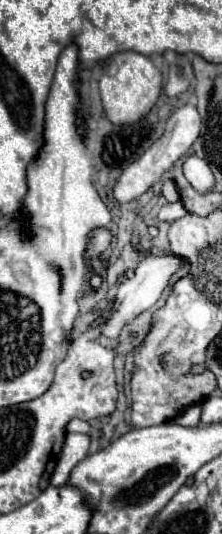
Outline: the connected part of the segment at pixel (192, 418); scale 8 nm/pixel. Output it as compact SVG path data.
M195 404L195 408L187 408L187 412L183 412L183 416L179 416L179 420L171 420L171 422L173 422L173 424L187 426L187 428L195 428L195 426L199 426L201 406L203 406L203 404Z

